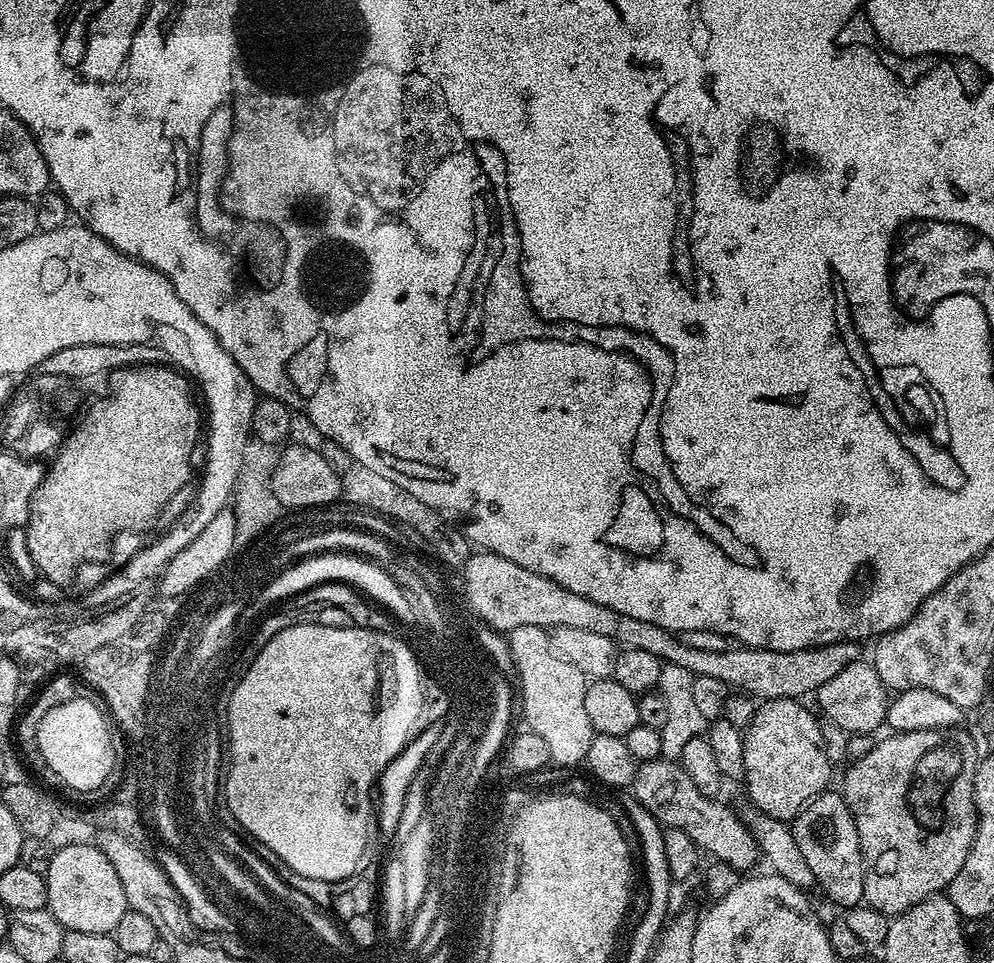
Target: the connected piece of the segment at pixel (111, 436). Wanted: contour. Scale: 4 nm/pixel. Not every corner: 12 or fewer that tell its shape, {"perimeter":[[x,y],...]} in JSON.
{"perimeter":[[120,372],[32,495],[25,542],[68,586],[192,476],[185,375]]}

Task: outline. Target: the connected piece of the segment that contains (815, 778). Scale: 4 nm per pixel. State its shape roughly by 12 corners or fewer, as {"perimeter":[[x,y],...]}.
{"perimeter":[[765,700],[744,732],[755,811],[785,822],[829,787],[821,721]]}

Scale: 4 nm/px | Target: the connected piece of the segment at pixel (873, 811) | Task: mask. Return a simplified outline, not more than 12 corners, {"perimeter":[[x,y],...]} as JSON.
{"perimeter":[[964,726],[851,761],[863,903],[943,893],[976,837]]}

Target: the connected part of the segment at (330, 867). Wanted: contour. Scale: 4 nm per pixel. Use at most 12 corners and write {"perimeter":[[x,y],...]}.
{"perimeter":[[284,628],[229,699],[223,803],[298,874],[365,859],[426,709],[395,635]]}

